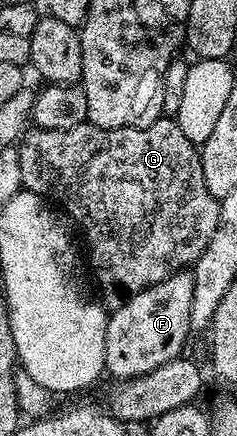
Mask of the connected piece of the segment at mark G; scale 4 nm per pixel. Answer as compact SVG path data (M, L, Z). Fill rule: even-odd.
M161 117L158 118L154 124L148 125L147 128L134 128L134 127L121 127L120 129L100 129L96 125L92 125L88 121L85 123L81 123L80 125L76 125L72 129L44 129L43 127L34 127L33 129L27 130L25 134L23 134L20 142L17 144L18 148L18 156L20 157L20 177L22 178L23 188L27 191L31 191L32 193L36 193L37 195L41 195L43 199L49 201L51 204L57 205L73 222L76 224L78 222L77 230L80 232L82 230L82 235L86 238L86 247L84 243L84 251L88 256L88 271L92 276L93 282L94 279L98 282L98 291L97 294L100 296L101 302L105 304L107 308L113 309L121 305L121 303L126 303L130 298L133 297L136 293L140 293L144 289L148 289L152 285L156 285L160 281L166 279L170 275L176 274L178 271L185 271L191 265L193 265L199 257L204 253L204 249L208 245L208 241L212 241L212 233L216 233L216 225L218 224L218 205L220 200L218 200L212 193L208 193L208 185L204 181L204 173L202 172L202 156L200 154L199 148L192 141L188 139L184 135L182 129L180 129L180 125L175 123L175 120L170 117Z

